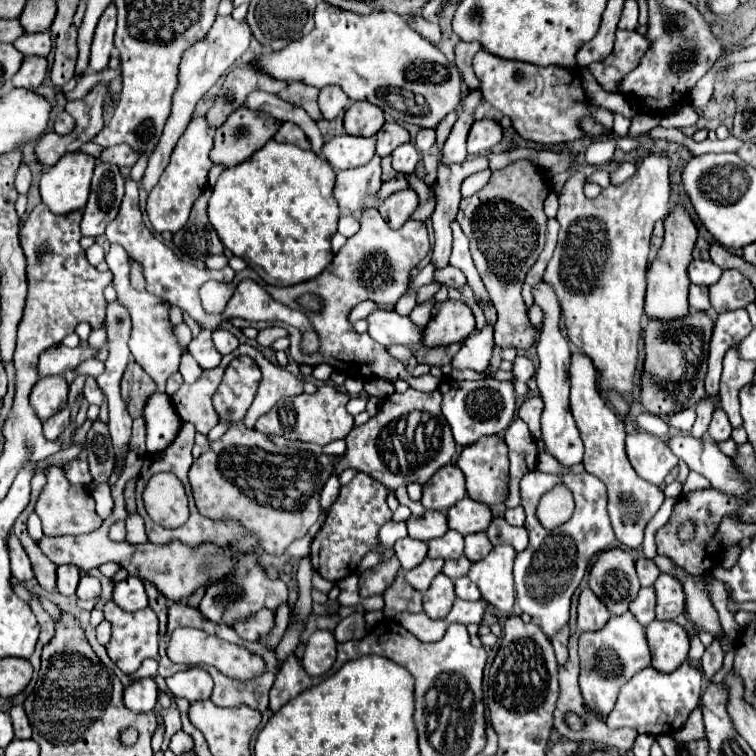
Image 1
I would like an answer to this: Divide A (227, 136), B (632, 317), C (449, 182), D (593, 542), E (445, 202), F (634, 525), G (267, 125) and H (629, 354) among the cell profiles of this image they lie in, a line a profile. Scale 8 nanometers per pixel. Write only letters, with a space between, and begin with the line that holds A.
A G
B H
C E
D
F

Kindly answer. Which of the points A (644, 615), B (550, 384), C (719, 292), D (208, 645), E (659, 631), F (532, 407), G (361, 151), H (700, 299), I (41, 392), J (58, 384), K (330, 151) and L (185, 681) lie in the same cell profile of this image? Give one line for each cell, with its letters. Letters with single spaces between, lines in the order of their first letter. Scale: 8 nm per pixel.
A
B
C
D
E
F
G K
H
I J
L

